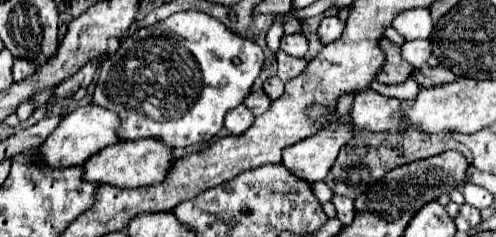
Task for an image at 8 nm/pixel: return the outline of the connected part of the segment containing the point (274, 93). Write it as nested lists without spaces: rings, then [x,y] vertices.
[[[269,77],[269,79],[263,83],[263,91],[265,91],[265,95],[267,95],[271,101],[279,99],[279,97],[283,95],[283,81],[281,81],[279,77]]]

